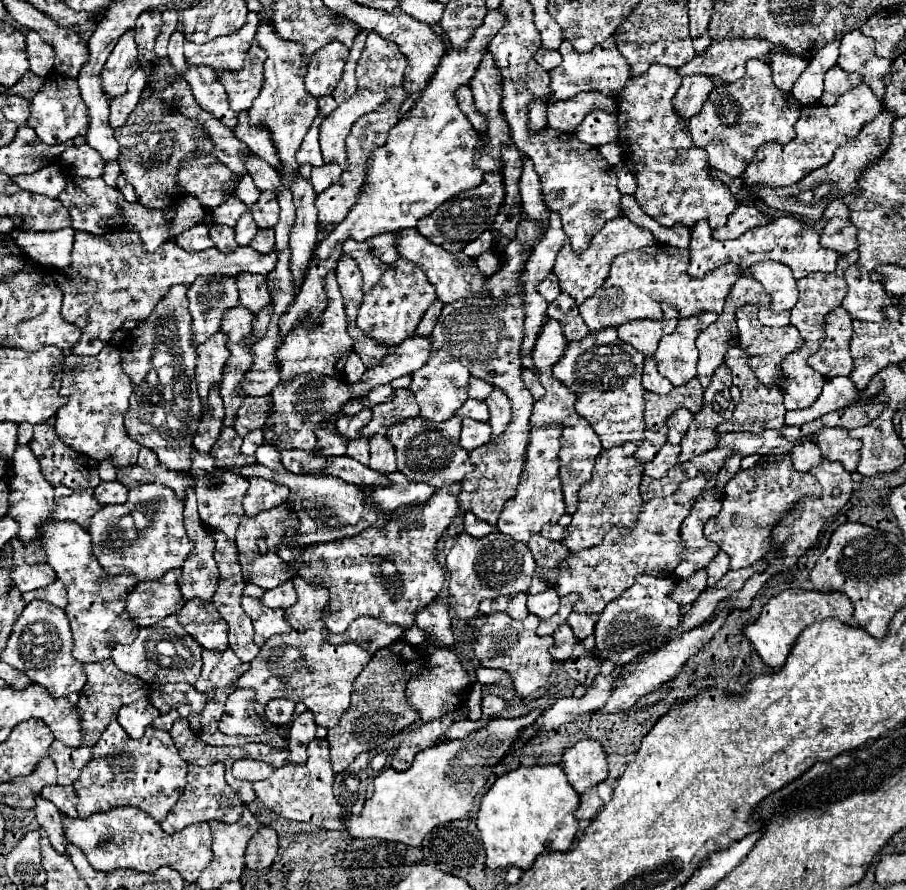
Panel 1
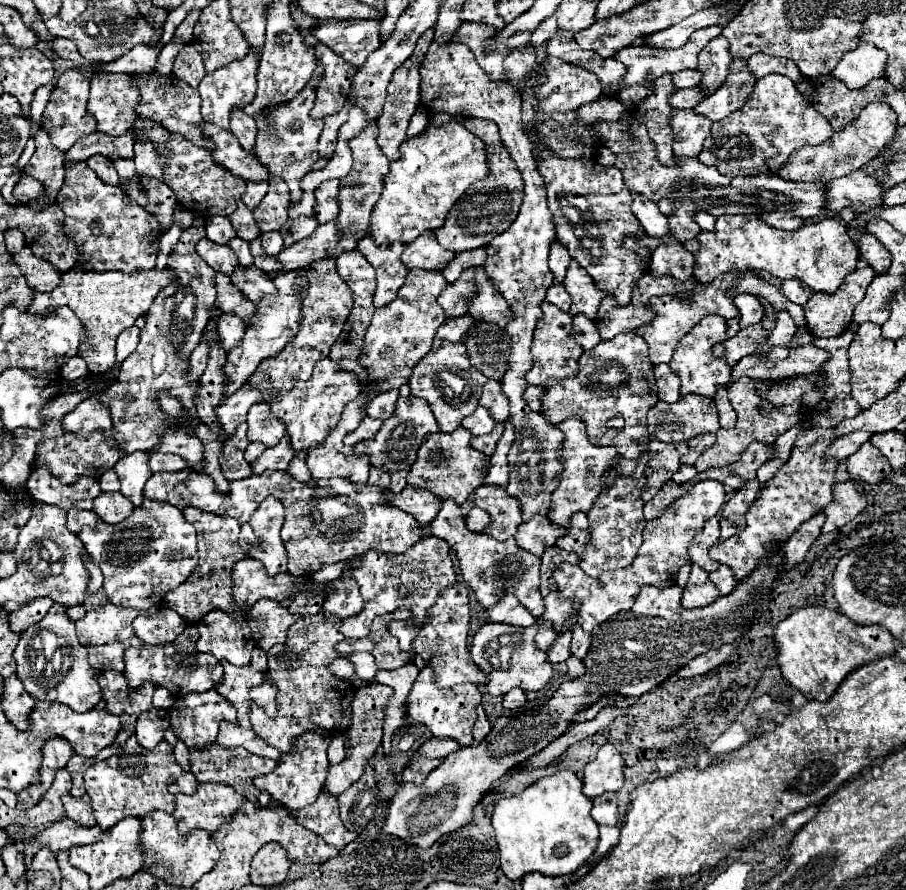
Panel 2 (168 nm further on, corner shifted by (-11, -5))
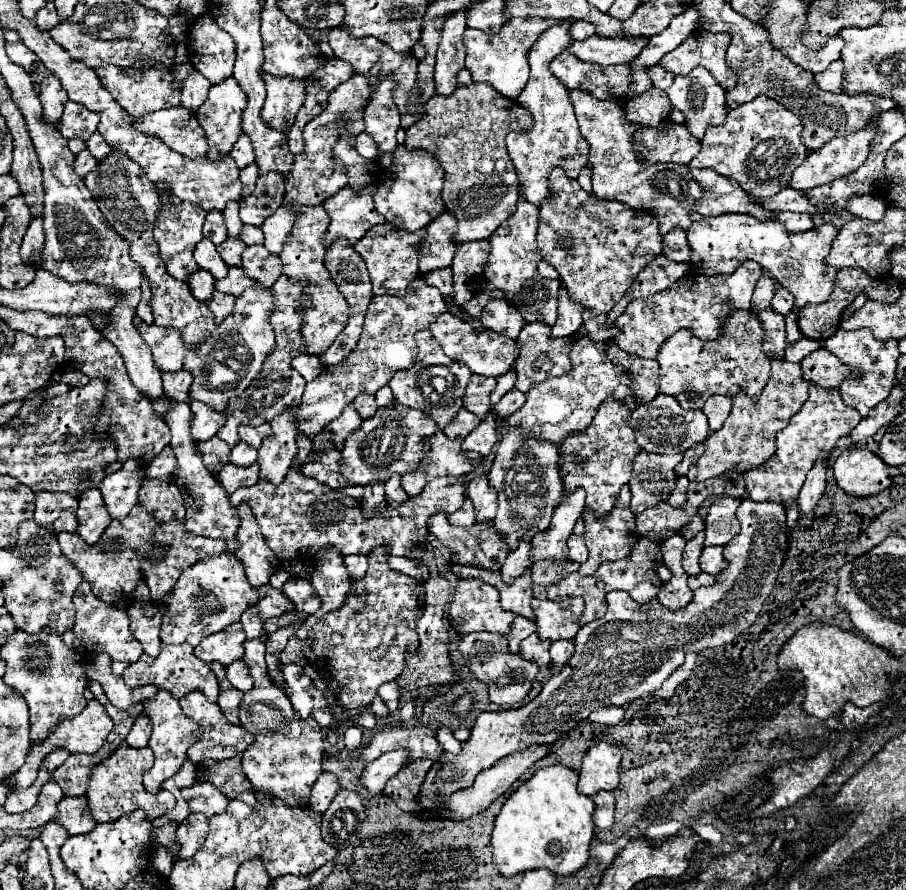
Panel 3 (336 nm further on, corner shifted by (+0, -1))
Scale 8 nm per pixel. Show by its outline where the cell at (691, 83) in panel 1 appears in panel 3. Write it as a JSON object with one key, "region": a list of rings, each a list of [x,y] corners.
{"region":[[[663,121],[659,129],[643,127],[633,135],[635,153],[643,165],[653,163],[677,163],[689,165],[689,161],[699,153],[701,145],[691,139],[691,133],[683,125]]]}

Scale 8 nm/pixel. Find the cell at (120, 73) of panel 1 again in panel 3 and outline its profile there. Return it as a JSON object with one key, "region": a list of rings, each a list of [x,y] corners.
{"region":[[[67,101],[63,103],[63,117],[57,123],[57,129],[65,139],[83,139],[87,141],[99,125],[99,115],[93,111],[87,111],[85,107],[79,107],[79,103]]]}

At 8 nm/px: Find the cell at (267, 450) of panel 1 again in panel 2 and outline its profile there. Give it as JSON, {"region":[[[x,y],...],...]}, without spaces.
{"region":[[[298,451],[298,453],[294,455],[294,459],[292,459],[290,465],[288,465],[288,473],[290,473],[294,479],[298,479],[298,481],[310,481],[310,479],[312,479],[312,475],[310,475],[310,471],[308,471],[308,467],[306,467],[306,451]]]}

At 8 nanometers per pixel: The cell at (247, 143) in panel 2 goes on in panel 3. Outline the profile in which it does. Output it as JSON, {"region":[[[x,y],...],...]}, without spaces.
{"region":[[[245,133],[239,137],[239,143],[233,147],[231,157],[235,159],[235,163],[237,163],[237,167],[239,167],[239,169],[245,169],[245,167],[249,167],[249,165],[255,161],[253,145],[251,145],[251,141],[247,139],[247,135],[245,135]]]}

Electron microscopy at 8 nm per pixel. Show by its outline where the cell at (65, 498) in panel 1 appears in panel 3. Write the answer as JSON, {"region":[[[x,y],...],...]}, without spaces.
{"region":[[[61,513],[61,517],[55,521],[55,531],[57,533],[61,533],[61,531],[73,533],[75,531],[75,515],[73,513]]]}

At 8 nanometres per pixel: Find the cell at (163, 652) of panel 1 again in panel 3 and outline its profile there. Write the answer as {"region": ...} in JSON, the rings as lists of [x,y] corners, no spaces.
{"region":[[[189,643],[163,645],[159,657],[143,655],[139,661],[131,663],[125,669],[123,679],[125,679],[127,687],[141,687],[141,685],[167,687],[167,691],[171,691],[177,699],[181,699],[181,697],[185,697],[185,695],[189,695],[193,691],[201,691],[211,703],[217,703],[217,695],[219,695],[219,685],[217,685],[215,673],[209,669],[209,665],[205,665],[201,659],[195,657],[193,647]]]}

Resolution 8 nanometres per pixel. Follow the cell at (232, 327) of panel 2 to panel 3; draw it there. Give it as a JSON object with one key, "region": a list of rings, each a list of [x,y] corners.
{"region":[[[217,289],[213,291],[211,299],[207,301],[207,307],[213,311],[217,323],[221,323],[227,315],[231,315],[231,311],[233,311],[233,301],[235,301],[233,295],[221,293],[221,291],[217,291]]]}

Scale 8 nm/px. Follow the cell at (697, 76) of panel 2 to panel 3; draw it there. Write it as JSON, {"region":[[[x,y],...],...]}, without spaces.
{"region":[[[653,65],[653,67],[647,67],[647,75],[649,75],[649,79],[651,79],[651,83],[653,83],[653,87],[657,87],[657,89],[667,89],[667,87],[671,87],[671,83],[673,83],[673,73],[669,73],[669,71],[665,71],[661,65]]]}

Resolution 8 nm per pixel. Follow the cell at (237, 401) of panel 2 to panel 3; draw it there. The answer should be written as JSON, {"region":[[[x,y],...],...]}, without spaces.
{"region":[[[189,401],[189,407],[191,407],[191,413],[193,413],[191,437],[197,443],[211,439],[223,427],[223,421],[227,419],[225,415],[211,411],[211,407],[207,407],[205,403],[199,403],[199,401]]]}

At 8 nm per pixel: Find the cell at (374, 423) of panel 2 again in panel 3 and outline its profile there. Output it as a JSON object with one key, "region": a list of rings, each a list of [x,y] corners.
{"region":[[[349,405],[349,407],[343,409],[343,413],[341,413],[335,421],[327,423],[325,429],[331,433],[331,441],[333,441],[335,445],[343,445],[345,439],[361,425],[361,421],[363,421],[363,419],[359,419],[359,413],[355,411],[355,407]]]}

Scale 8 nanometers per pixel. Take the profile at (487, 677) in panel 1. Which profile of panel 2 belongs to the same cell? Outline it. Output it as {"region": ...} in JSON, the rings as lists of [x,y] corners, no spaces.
{"region":[[[456,583],[454,587],[442,591],[442,595],[436,599],[434,607],[430,607],[430,619],[426,621],[426,627],[418,633],[418,639],[414,639],[414,651],[426,659],[434,671],[438,671],[438,683],[452,687],[458,683],[486,683],[486,673],[474,665],[472,659],[466,659],[466,637],[468,637],[468,621],[470,621],[470,605],[468,605],[468,589],[462,583]]]}

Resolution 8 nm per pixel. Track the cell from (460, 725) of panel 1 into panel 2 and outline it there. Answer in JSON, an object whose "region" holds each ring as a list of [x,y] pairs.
{"region":[[[432,737],[428,739],[426,743],[422,743],[422,747],[418,749],[418,753],[426,755],[426,757],[436,757],[436,759],[444,759],[448,757],[450,753],[456,753],[460,749],[460,741],[456,739],[438,739],[438,737]]]}

